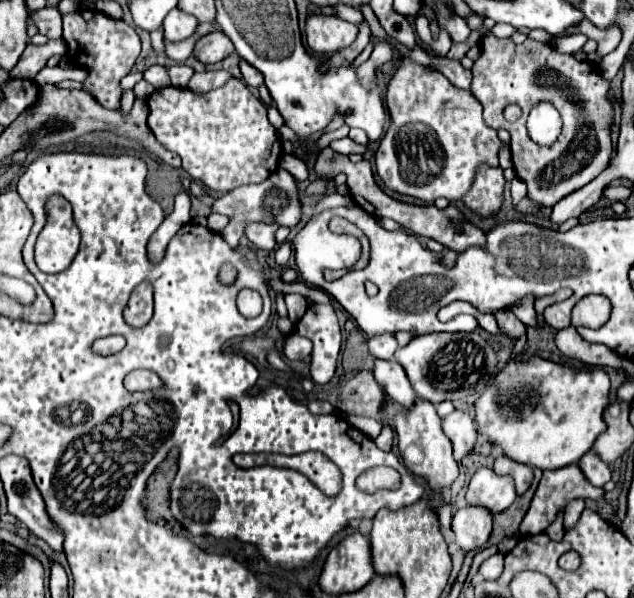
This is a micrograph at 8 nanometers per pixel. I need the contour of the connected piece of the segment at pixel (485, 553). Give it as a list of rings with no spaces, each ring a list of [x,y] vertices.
[[[487,546],[487,548],[479,550],[479,552],[475,554],[475,558],[473,558],[473,566],[471,566],[471,572],[469,572],[469,576],[473,576],[473,574],[479,570],[479,564],[481,564],[485,558],[493,556],[495,552],[497,552],[497,546]]]

